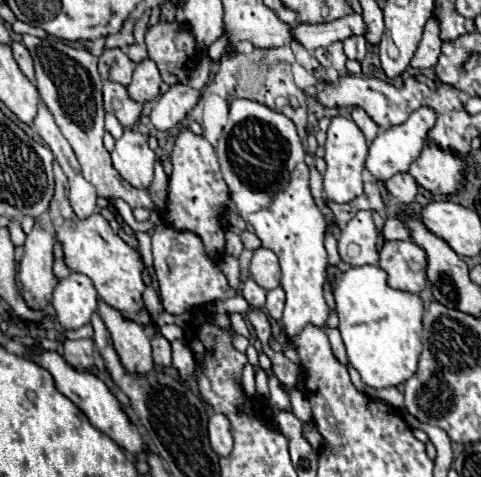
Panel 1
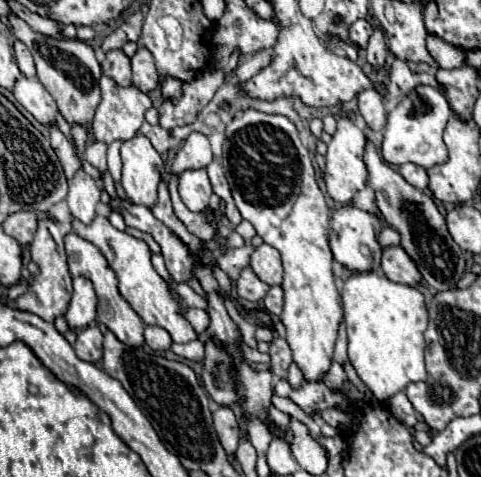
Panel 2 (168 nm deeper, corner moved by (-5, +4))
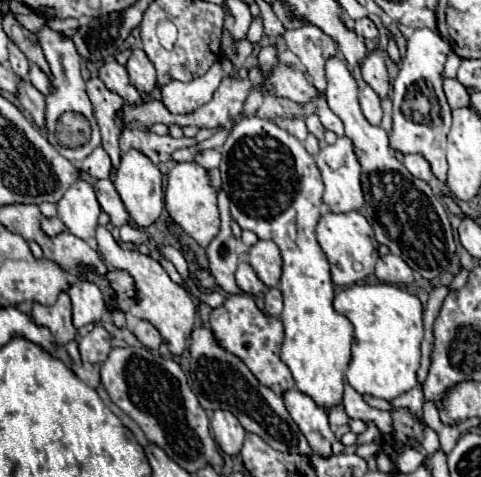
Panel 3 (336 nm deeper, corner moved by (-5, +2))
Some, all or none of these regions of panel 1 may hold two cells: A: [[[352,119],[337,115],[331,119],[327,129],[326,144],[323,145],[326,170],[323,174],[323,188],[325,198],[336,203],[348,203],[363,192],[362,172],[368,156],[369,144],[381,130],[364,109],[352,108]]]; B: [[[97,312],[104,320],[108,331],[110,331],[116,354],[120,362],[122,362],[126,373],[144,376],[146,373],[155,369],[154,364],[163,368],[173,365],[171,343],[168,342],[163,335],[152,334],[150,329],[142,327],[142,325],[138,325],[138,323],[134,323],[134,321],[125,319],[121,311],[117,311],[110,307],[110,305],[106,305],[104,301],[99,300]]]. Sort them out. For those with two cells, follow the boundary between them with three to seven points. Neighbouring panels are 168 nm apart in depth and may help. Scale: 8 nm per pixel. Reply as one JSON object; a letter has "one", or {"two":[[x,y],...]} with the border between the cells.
{"A":{"two":[[352,118],[357,128],[363,134],[363,137],[369,143]]},"B":{"two":[[152,334],[150,336],[150,345],[152,358],[155,363]]}}

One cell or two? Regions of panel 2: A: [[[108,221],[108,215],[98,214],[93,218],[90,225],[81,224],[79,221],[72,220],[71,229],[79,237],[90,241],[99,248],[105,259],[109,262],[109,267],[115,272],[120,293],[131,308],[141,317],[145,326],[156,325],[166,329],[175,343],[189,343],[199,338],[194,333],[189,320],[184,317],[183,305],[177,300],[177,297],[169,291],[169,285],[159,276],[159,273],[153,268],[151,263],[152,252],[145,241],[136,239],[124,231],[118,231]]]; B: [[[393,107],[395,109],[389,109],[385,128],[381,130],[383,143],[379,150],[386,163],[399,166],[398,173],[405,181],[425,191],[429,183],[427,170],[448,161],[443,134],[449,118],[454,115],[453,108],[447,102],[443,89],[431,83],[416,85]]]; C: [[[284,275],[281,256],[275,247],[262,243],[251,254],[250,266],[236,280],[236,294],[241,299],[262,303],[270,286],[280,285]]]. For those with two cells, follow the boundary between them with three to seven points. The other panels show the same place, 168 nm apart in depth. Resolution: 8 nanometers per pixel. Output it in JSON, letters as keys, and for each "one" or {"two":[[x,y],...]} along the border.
{"A":"one","B":{"two":[[399,166],[405,162],[414,162],[426,170]]},"C":{"two":[[250,266],[259,277],[269,286]]}}

